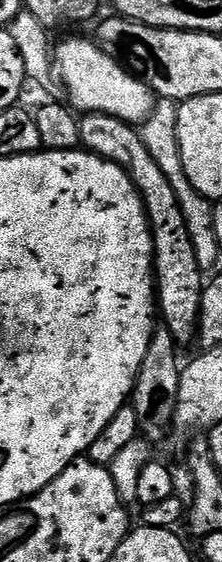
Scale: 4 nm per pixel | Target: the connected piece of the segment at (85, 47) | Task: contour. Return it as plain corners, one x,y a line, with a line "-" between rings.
66,41
55,48
52,64
57,80
70,92
69,104
79,114
107,113
135,127
150,118
156,104
156,95
133,73
113,57
109,57
98,44
90,41

